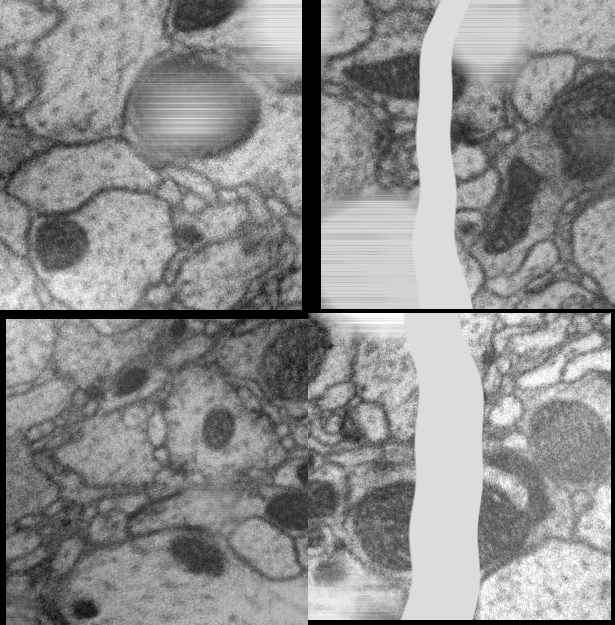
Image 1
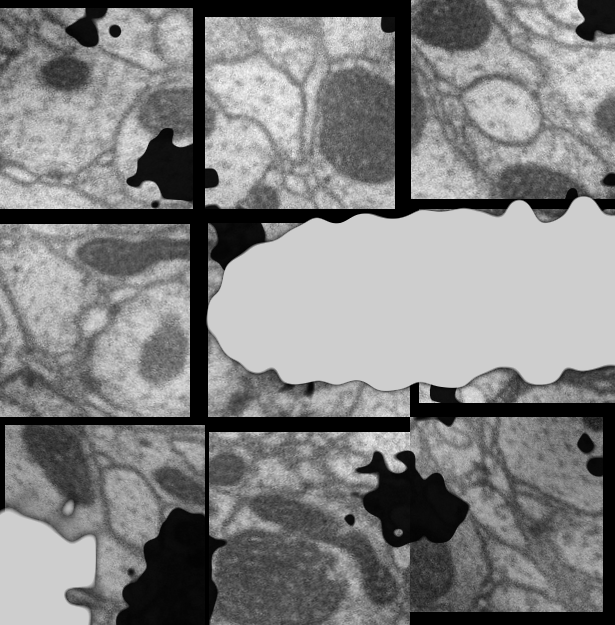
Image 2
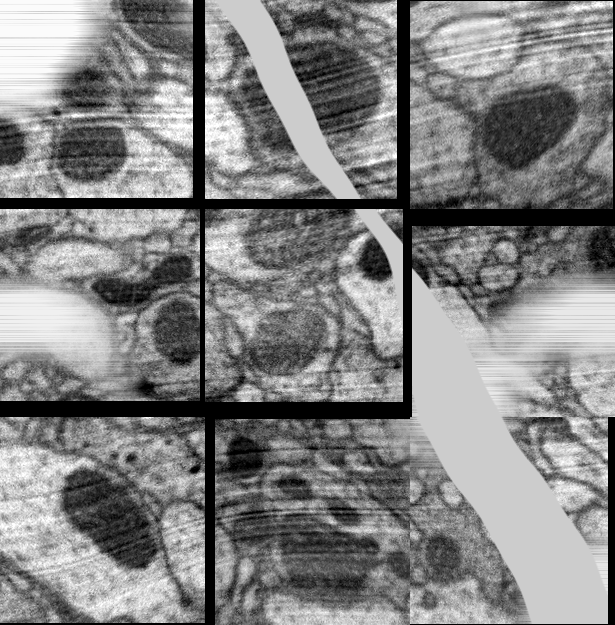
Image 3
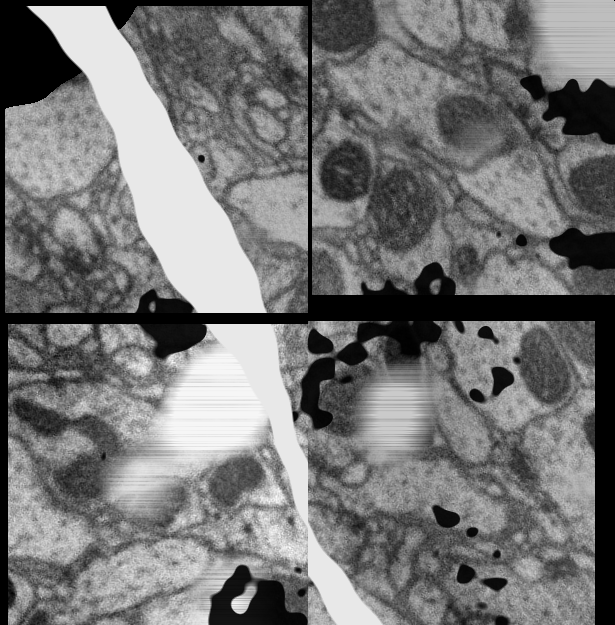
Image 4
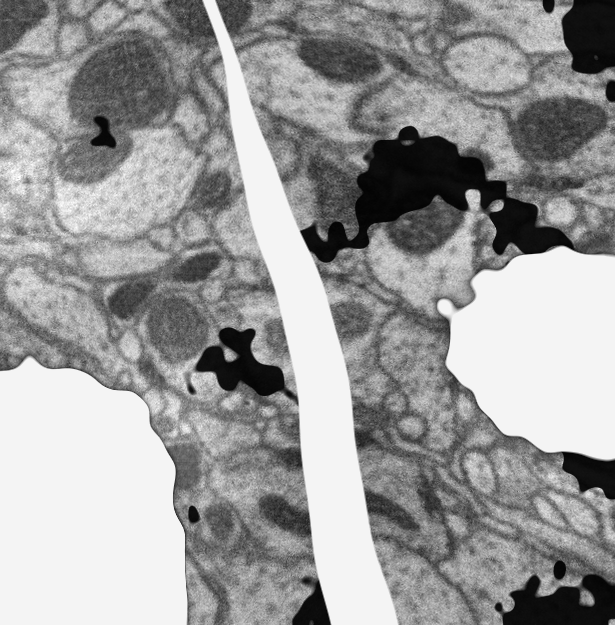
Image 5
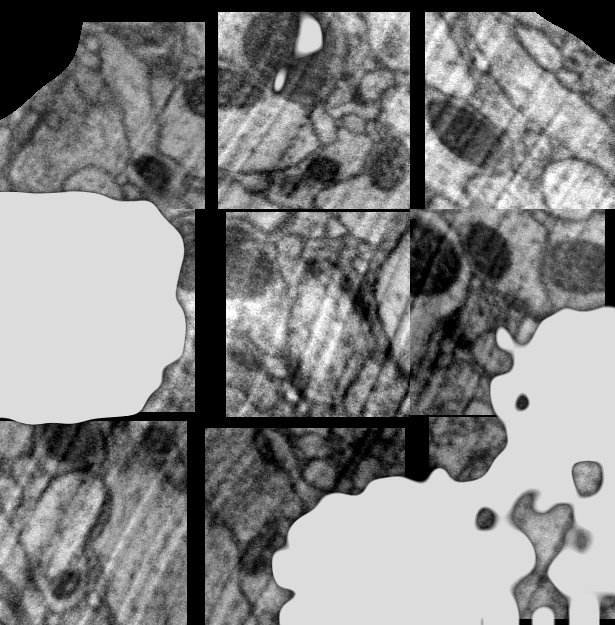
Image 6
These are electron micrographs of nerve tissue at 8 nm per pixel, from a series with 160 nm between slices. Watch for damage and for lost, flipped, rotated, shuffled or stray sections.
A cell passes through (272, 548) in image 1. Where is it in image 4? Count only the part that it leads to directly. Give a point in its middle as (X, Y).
(132, 574)

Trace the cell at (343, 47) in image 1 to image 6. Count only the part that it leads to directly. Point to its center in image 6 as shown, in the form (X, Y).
(581, 195)

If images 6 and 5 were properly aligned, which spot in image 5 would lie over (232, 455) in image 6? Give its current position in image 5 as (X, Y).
(271, 476)

